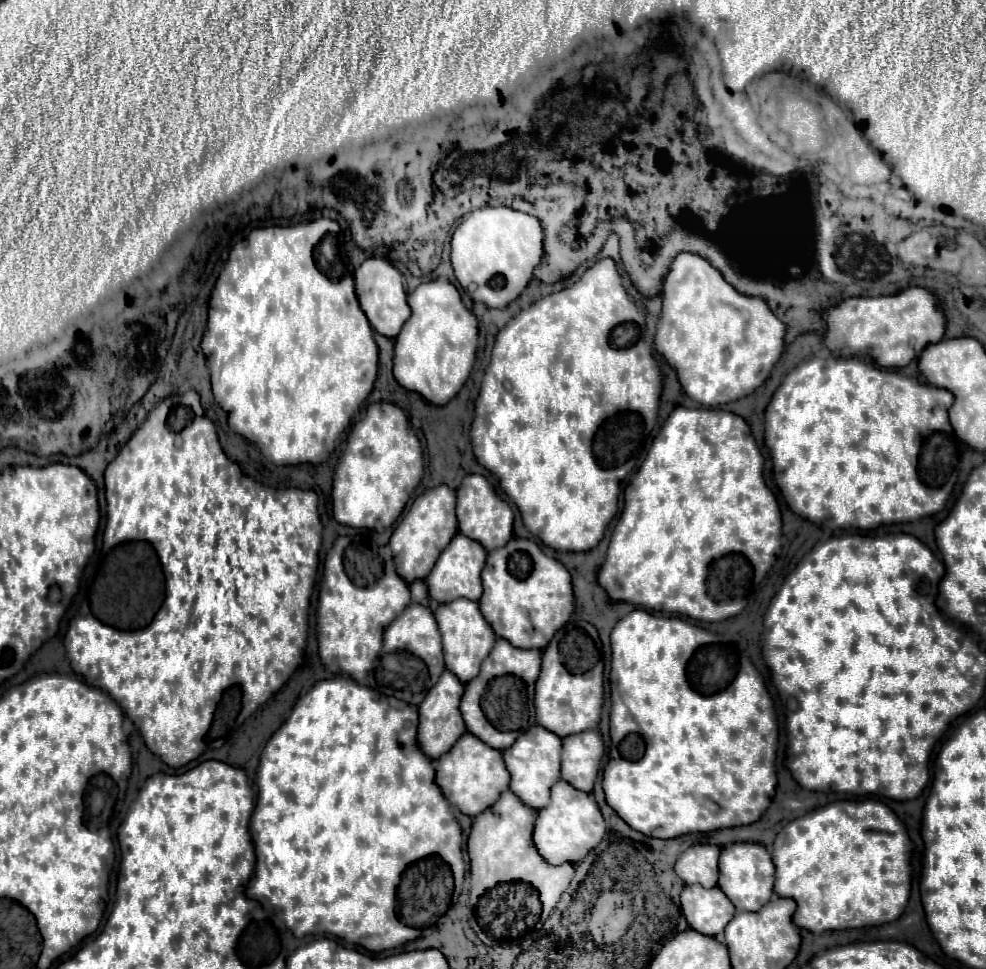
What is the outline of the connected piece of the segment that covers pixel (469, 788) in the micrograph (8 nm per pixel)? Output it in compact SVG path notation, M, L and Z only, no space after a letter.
M465 732L455 742L455 746L435 762L435 770L437 784L441 786L445 798L453 802L453 806L459 808L463 814L469 816L481 814L481 810L489 808L501 796L501 792L509 788L509 772L503 762L501 750L491 748L471 732Z

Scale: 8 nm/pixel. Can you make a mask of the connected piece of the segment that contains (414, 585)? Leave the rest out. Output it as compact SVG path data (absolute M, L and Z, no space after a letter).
M413 580L413 582L409 584L409 590L411 590L411 598L413 598L413 602L423 604L423 606L429 606L429 604L431 604L429 590L427 590L425 580Z

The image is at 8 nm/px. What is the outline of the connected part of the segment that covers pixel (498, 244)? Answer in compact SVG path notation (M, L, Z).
M507 206L479 208L467 214L451 240L451 264L459 284L475 302L485 302L491 308L505 308L525 290L541 256L541 222Z

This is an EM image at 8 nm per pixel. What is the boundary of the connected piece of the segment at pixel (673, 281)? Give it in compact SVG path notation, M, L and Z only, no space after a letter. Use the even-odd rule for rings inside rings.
M681 252L667 278L665 278L665 286L663 286L663 312L661 312L661 318L659 318L659 324L657 324L657 332L655 332L655 350L677 370L677 376L679 376L679 382L683 386L683 390L699 404L703 406L719 406L719 404L727 404L727 402L733 402L737 398L743 398L743 396L749 396L755 388L759 388L765 378L769 376L769 372L773 370L773 366L779 362L781 354L783 354L783 348L785 348L785 324L771 312L769 304L763 300L763 298L753 298L753 296L741 296L741 292L737 292L723 276L721 272L711 266L705 258L701 258L699 254L691 254L691 252ZM751 372L757 372L757 380L751 380Z

